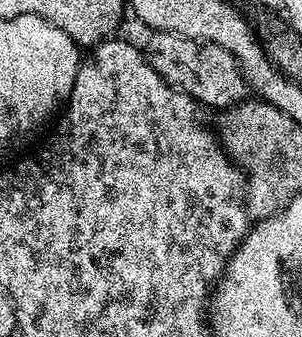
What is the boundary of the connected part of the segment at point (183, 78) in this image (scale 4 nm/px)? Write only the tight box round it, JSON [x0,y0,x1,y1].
[145,31,247,109]

